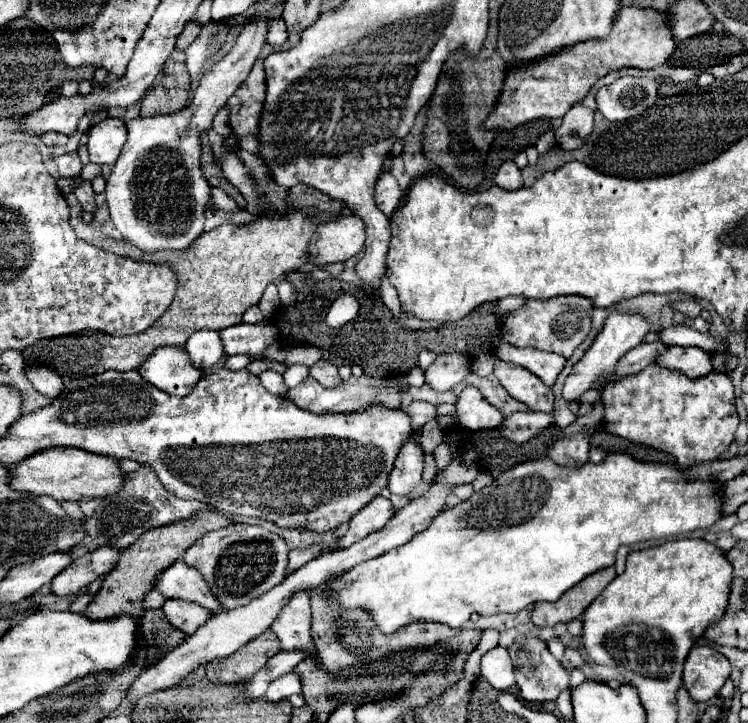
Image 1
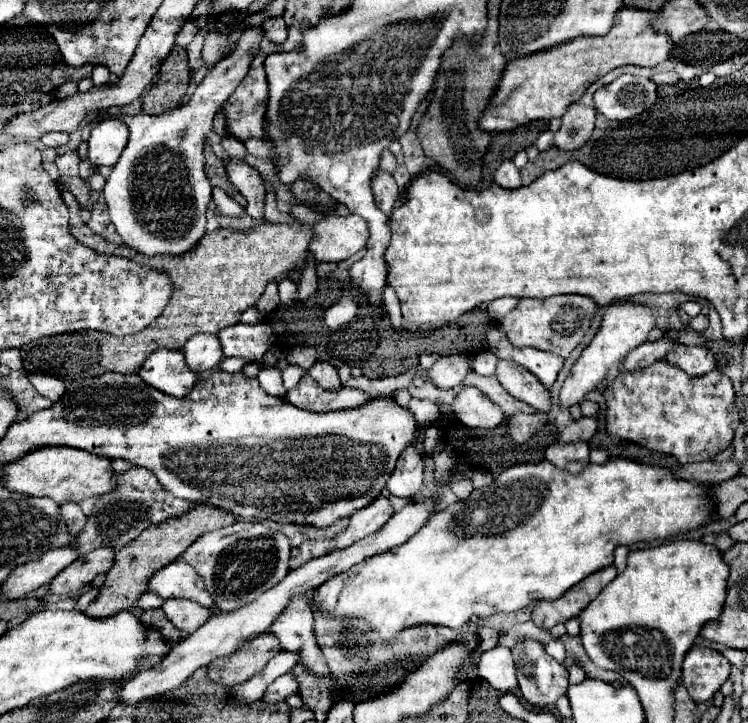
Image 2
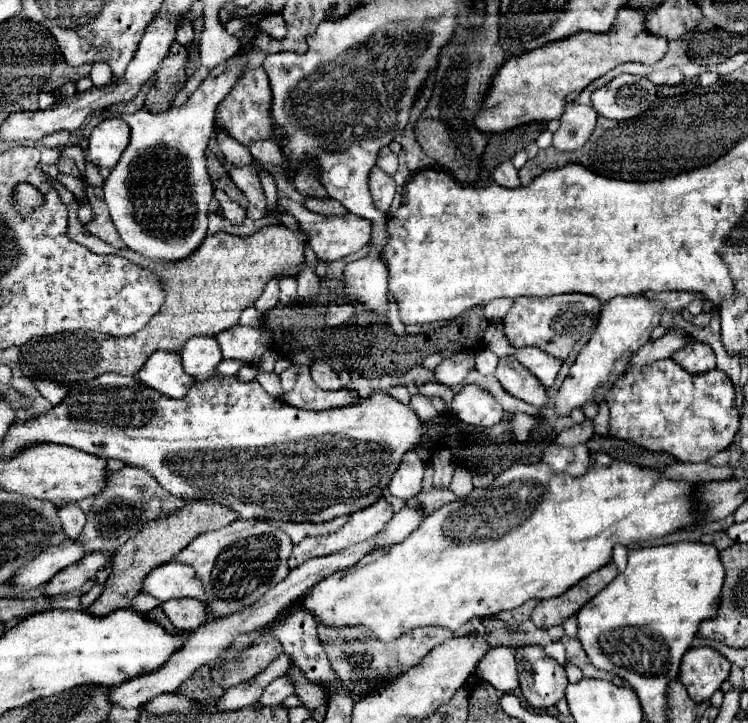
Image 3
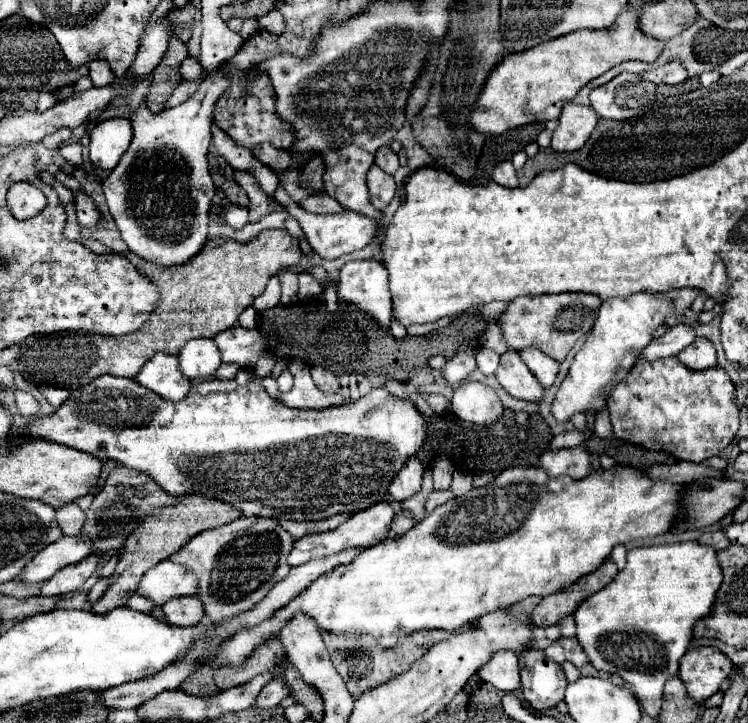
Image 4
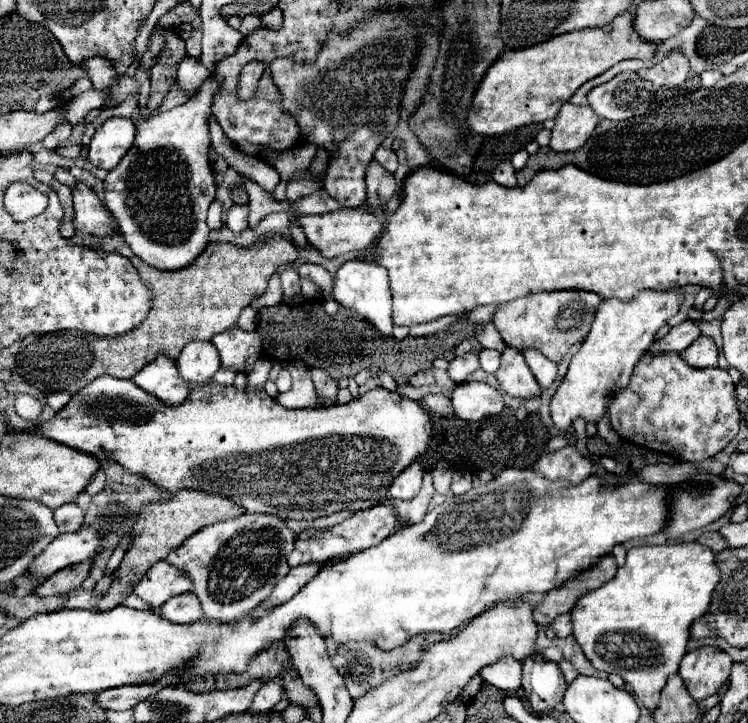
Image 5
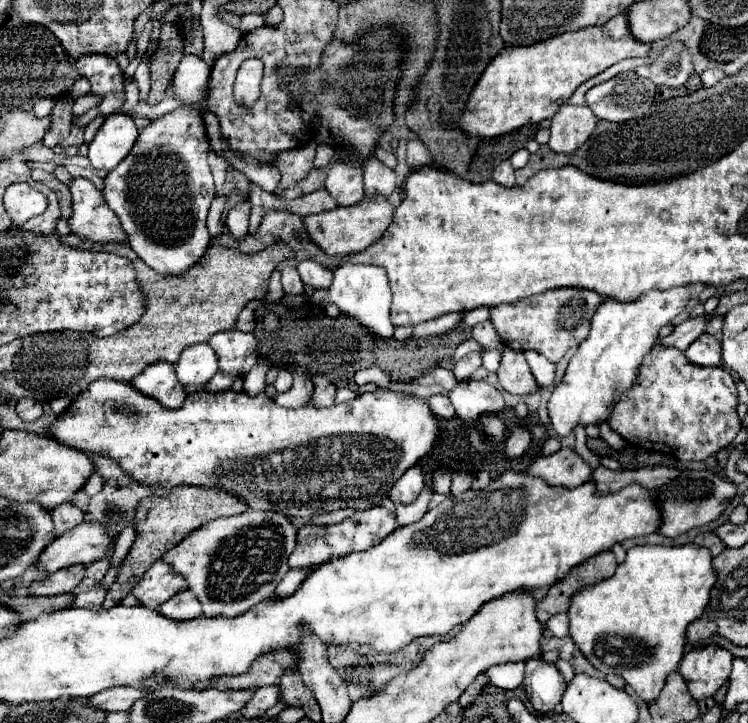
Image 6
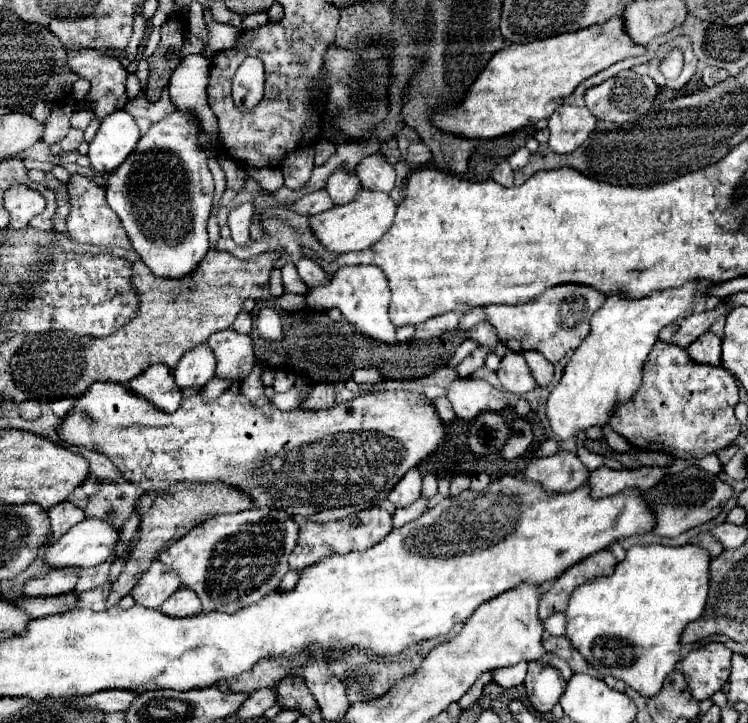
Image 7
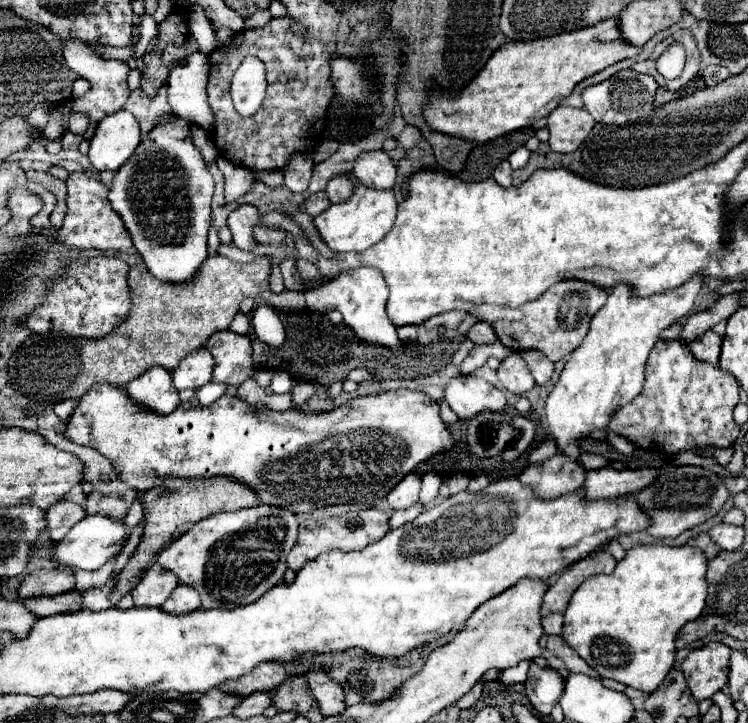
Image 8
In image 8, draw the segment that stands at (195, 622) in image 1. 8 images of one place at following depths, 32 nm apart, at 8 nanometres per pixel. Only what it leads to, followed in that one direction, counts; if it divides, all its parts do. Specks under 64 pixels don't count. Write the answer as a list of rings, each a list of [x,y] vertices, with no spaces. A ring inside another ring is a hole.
[[[180,584],[180,586],[172,592],[172,596],[162,604],[162,610],[164,610],[164,612],[168,612],[168,614],[178,614],[178,616],[190,614],[190,612],[194,612],[194,610],[198,610],[198,608],[200,608],[200,596],[198,596],[198,592],[196,592],[194,588],[184,586],[184,584]]]

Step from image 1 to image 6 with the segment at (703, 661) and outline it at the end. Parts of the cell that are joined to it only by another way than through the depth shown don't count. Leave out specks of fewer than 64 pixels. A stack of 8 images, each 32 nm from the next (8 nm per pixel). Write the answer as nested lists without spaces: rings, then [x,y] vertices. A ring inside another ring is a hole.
[[[704,646],[690,650],[680,662],[680,674],[694,700],[714,696],[730,676],[732,654],[720,646]]]

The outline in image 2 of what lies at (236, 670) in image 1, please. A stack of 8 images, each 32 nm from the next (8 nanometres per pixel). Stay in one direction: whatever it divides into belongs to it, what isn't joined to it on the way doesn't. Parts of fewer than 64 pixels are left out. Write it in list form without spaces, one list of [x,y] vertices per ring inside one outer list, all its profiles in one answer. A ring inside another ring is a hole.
[[[264,632],[242,644],[242,648],[236,650],[232,656],[212,662],[208,666],[208,678],[226,688],[232,688],[236,684],[250,680],[278,652],[280,642],[276,640],[276,636],[272,632]]]

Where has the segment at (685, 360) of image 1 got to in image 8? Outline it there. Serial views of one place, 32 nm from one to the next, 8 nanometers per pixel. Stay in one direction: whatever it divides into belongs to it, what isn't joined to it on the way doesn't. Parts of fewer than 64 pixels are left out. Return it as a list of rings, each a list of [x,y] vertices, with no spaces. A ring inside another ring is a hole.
[[[708,330],[704,336],[696,338],[692,344],[688,344],[690,352],[694,354],[694,358],[698,358],[702,362],[708,362],[712,366],[718,366],[720,346],[722,346],[722,336],[718,336],[712,330]]]

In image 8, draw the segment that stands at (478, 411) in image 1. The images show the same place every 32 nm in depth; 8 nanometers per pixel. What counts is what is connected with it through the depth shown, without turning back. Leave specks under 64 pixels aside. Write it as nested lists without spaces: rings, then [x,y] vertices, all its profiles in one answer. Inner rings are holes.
[[[478,376],[452,378],[446,386],[446,402],[458,418],[464,420],[470,420],[484,410],[502,412],[506,408],[504,392]]]

